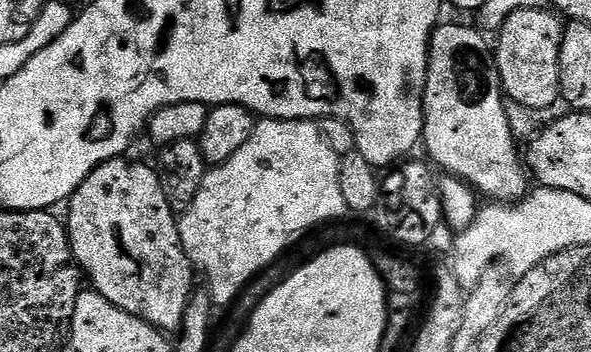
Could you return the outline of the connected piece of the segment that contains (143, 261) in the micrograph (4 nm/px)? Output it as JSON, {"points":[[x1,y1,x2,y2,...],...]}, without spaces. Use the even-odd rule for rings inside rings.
{"points":[[131,158,110,159,97,165,97,169,93,169,93,173,89,173,89,177,85,177,83,184,71,194,65,207,71,251,90,286,105,297,105,301,125,309,125,313,152,323,164,333,178,332,183,326,191,296,197,290,197,267,183,245,183,234,179,232,180,220,177,212,171,208,158,170,152,164,150,167,139,159]]}

